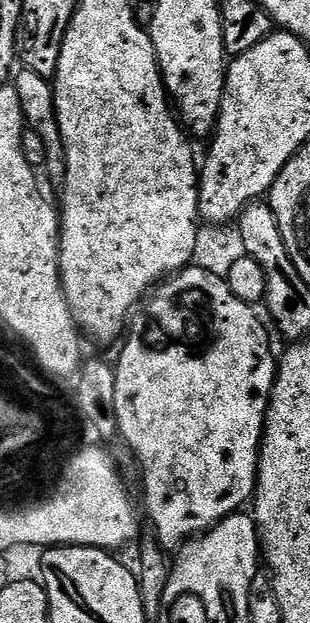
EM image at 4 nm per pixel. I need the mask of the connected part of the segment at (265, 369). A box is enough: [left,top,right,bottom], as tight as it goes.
[113,264,277,548]

